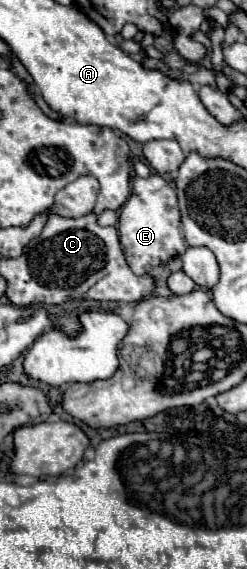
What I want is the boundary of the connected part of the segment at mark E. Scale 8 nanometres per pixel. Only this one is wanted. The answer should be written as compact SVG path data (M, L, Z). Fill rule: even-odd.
M156 173L148 178L132 180L132 196L122 206L120 214L120 244L126 254L126 262L134 274L144 276L148 270L158 266L160 262L168 262L170 258L186 252L188 244L182 236L182 222L174 183L163 179Z

